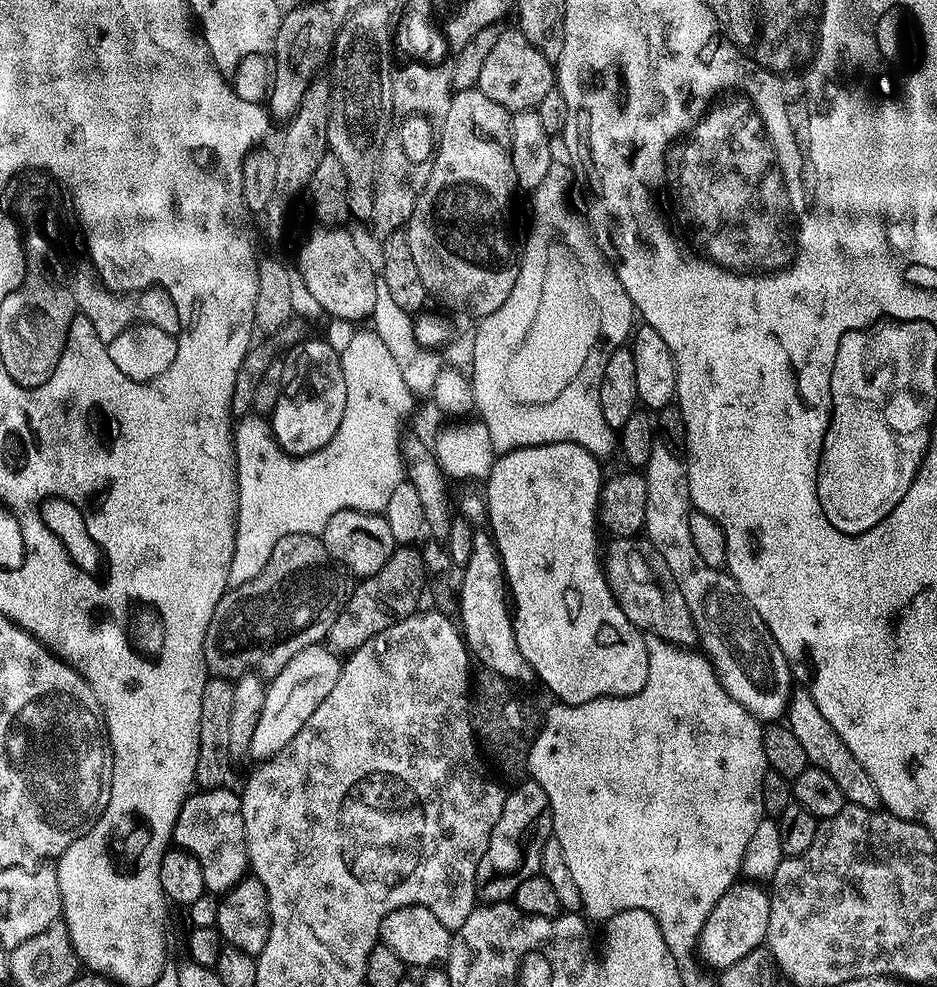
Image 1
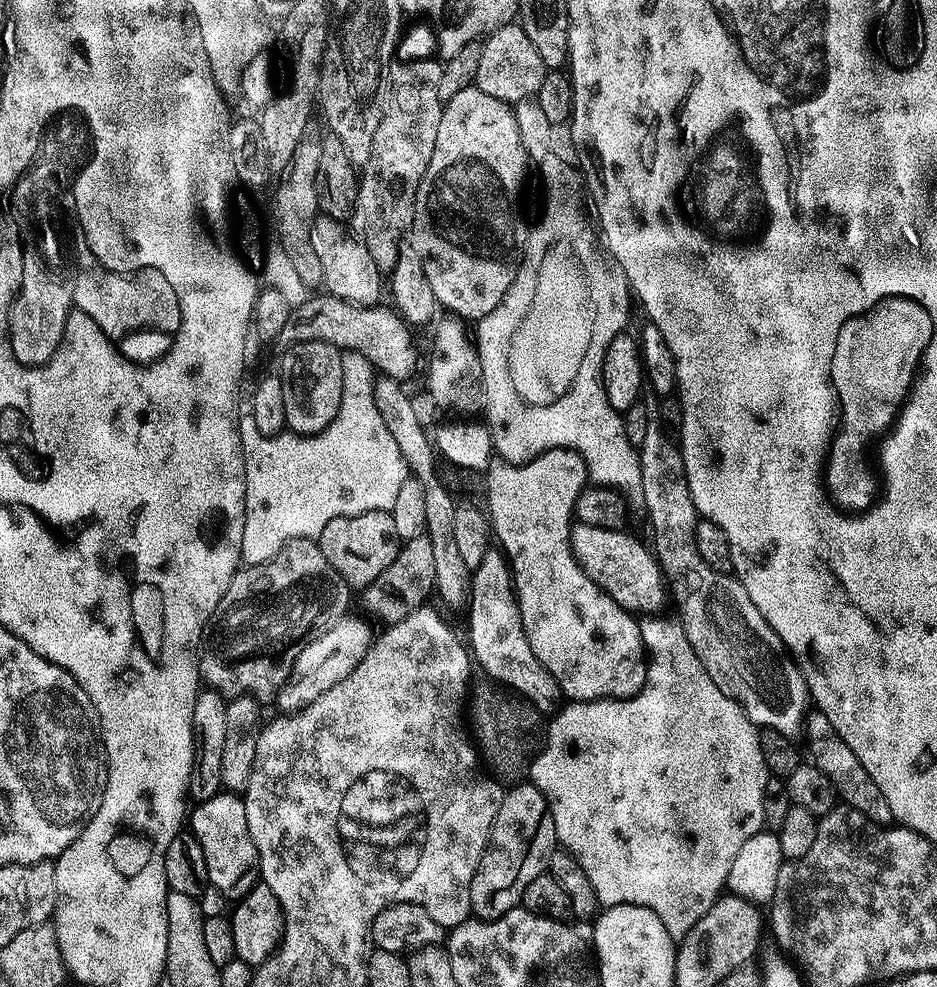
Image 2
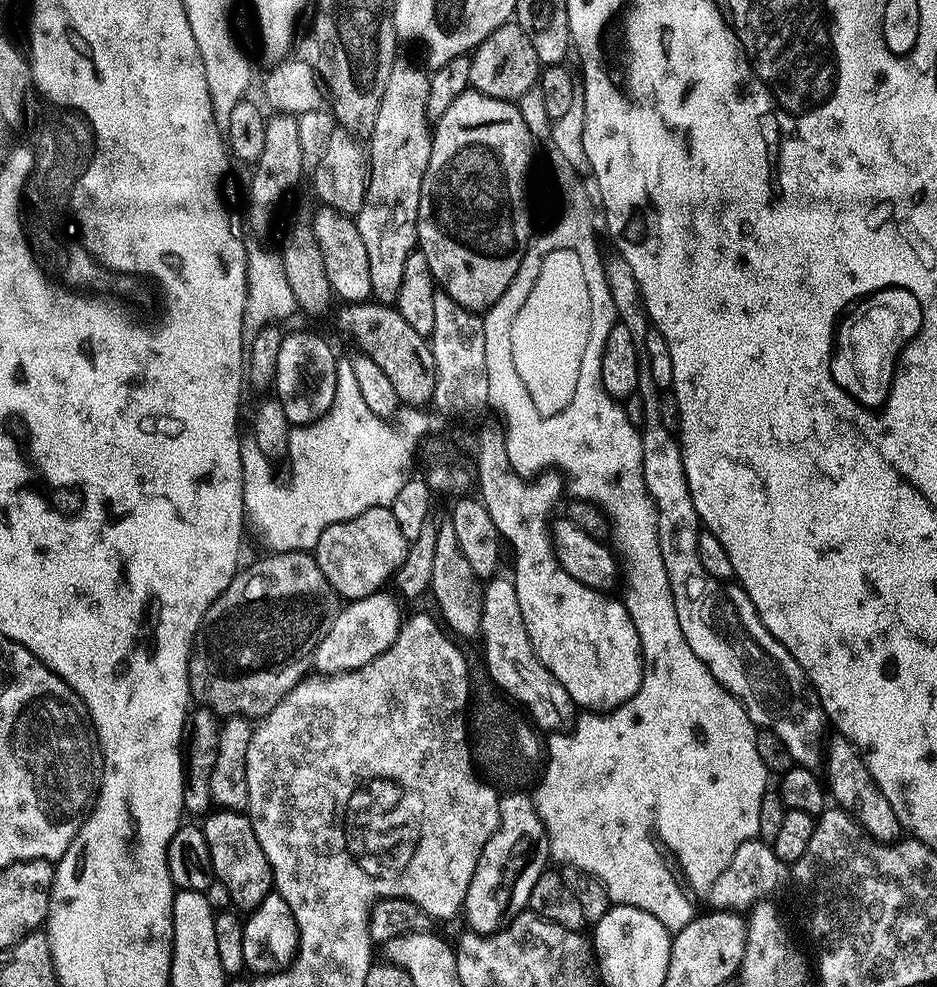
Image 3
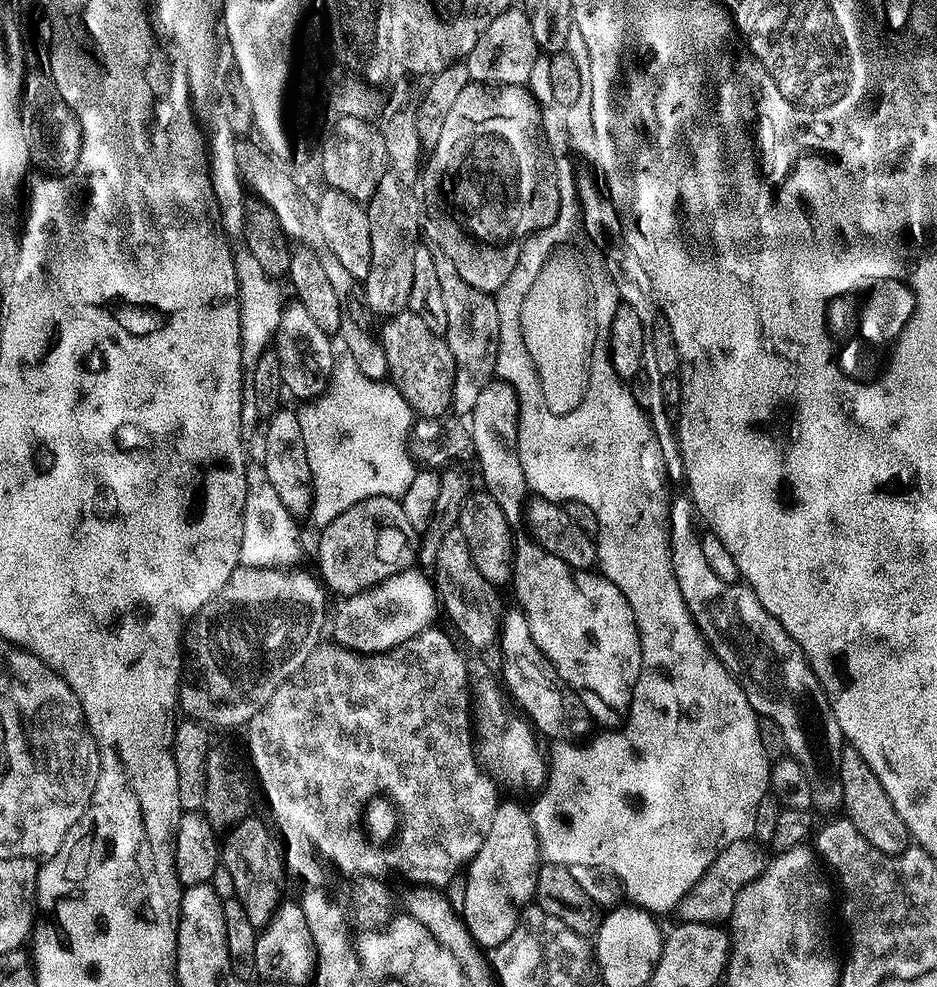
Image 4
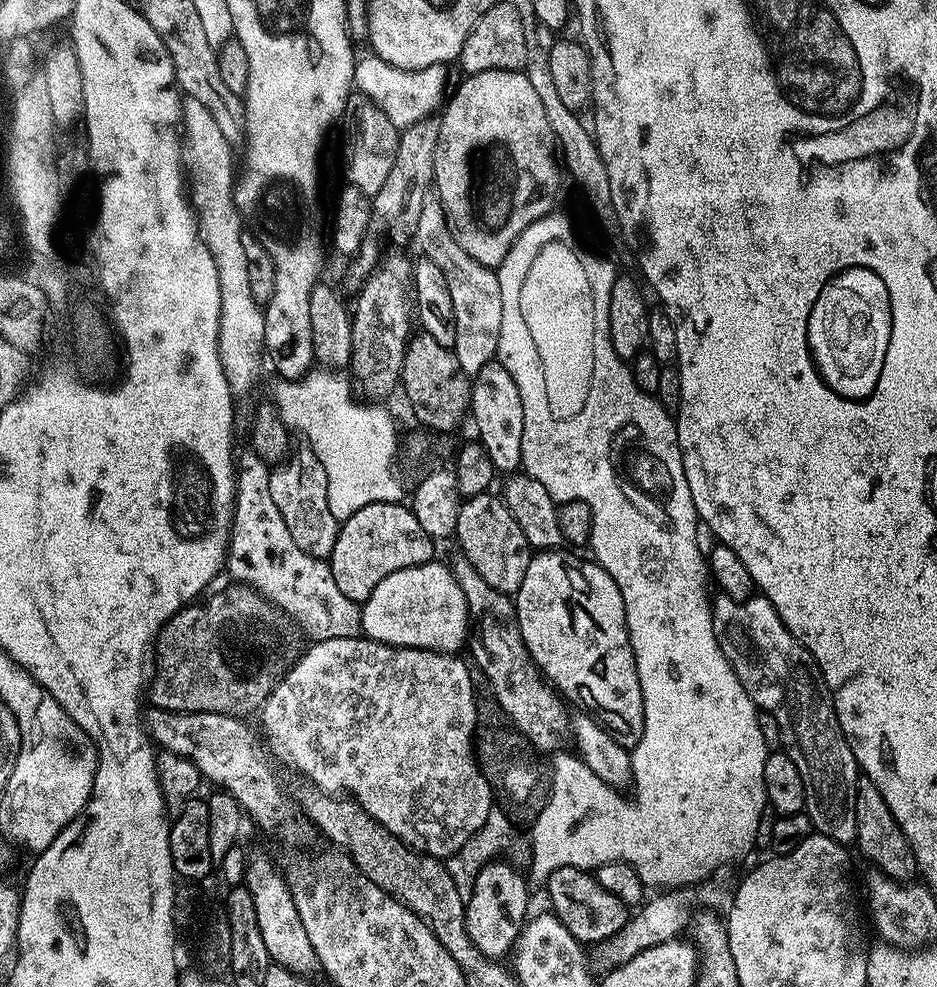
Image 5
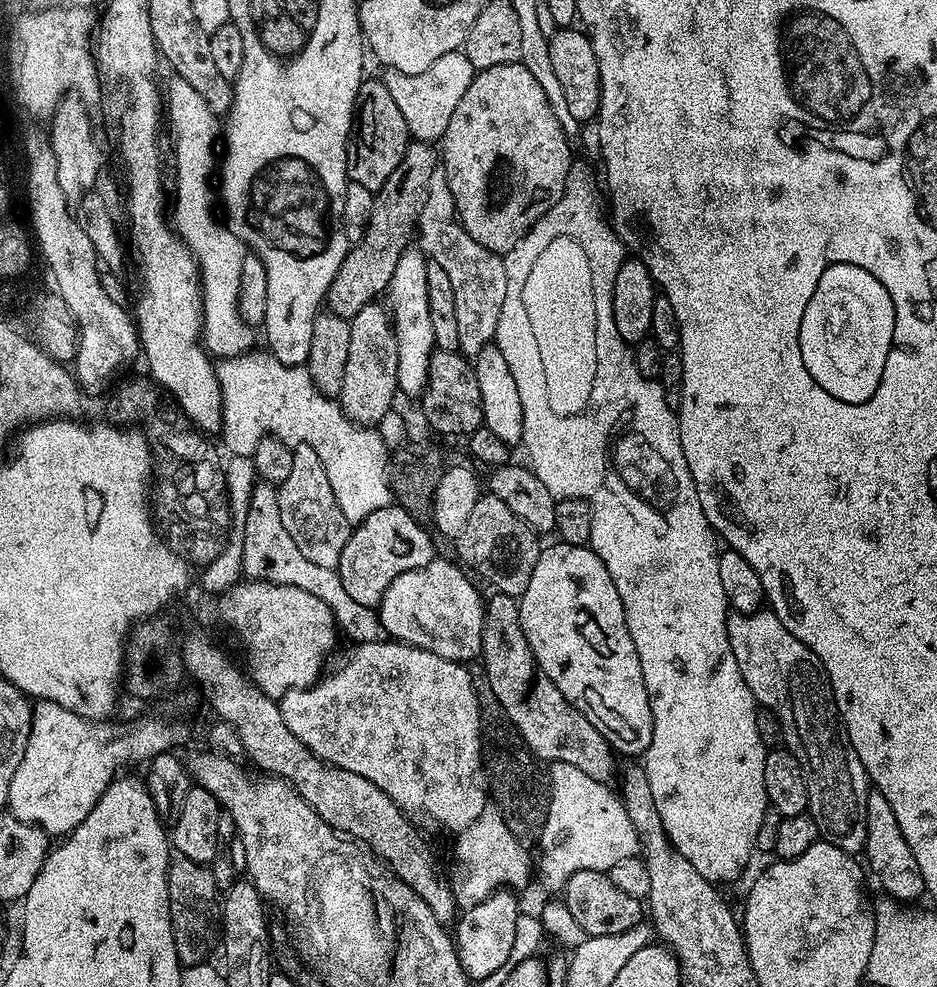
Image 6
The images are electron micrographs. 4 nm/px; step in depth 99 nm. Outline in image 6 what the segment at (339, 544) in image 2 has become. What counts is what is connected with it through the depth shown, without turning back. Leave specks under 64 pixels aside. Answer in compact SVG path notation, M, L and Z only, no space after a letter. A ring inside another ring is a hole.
M399 506L374 510L351 529L338 569L342 584L355 601L375 609L398 574L424 568L434 559L434 540L416 525L417 517Z

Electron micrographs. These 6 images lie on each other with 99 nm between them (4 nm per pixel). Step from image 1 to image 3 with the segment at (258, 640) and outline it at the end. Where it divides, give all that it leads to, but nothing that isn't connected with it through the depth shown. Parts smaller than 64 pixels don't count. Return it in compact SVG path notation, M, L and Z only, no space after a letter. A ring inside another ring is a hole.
M311 551L276 552L268 555L272 556L258 561L257 564L250 565L249 568L247 566L241 567L237 571L236 577L230 582L230 586L226 586L224 593L206 610L206 614L200 623L200 631L192 645L192 656L188 659L188 690L191 699L197 705L211 708L217 717L220 718L229 716L263 718L268 716L270 710L274 710L274 706L278 706L278 702L282 702L285 692L289 692L294 685L305 679L306 673L309 671L307 668L310 668L310 661L313 659L316 648L320 644L320 638L328 631L328 627L332 625L332 619L338 611L336 591L332 589L330 582L326 582L326 574L322 574L315 555Z

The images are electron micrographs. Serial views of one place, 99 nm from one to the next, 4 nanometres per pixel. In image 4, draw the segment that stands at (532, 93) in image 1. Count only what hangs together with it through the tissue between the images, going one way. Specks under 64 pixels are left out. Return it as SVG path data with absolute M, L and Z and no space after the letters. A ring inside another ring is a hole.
M523 7L507 8L474 42L474 50L466 57L469 81L477 84L518 84L527 85L530 69L534 62L542 55L540 48L534 42L534 30L530 30L530 18Z

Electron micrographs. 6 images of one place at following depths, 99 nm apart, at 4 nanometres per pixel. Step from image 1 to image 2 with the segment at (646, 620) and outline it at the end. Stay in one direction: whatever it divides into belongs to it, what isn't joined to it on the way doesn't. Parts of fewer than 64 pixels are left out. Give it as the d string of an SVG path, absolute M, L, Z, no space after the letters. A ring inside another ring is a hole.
M576 522L568 533L568 542L572 548L572 557L580 569L605 594L614 598L618 606L633 614L654 614L663 609L660 607L664 604L664 596L666 600L666 585L660 564L653 549L635 540L628 530L602 530L598 526L586 526Z

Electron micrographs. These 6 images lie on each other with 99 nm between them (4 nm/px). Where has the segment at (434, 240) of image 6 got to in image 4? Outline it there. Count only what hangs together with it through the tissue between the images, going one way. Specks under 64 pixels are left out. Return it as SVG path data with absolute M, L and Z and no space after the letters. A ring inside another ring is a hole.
M439 250L433 251L434 266L438 269L438 282L442 285L445 302L447 334L444 339L455 364L455 382L452 387L451 413L471 415L478 396L495 375L497 346L500 341L500 323L497 304L489 293L470 286L454 270L454 262Z

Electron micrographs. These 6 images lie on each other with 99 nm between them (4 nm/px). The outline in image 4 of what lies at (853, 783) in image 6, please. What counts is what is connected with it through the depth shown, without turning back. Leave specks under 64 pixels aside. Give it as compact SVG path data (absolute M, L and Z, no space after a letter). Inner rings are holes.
M681 494L677 500L675 497L671 501L669 513L672 569L674 578L678 578L678 590L682 590L682 598L694 622L699 626L700 633L707 640L713 654L730 670L730 674L736 677L755 712L760 716L774 718L774 722L778 722L778 730L782 730L786 738L787 755L800 763L806 774L806 782L810 782L812 808L817 813L818 811L832 812L828 814L839 813L844 807L840 751L845 748L846 741L844 732L834 718L832 703L826 698L824 687L820 685L814 670L808 665L808 657L804 655L798 642L794 642L794 638L786 634L778 618L774 618L764 609L762 602L758 602L751 588L740 582L734 584L722 582L722 578L718 578L714 570L706 566L706 554L702 554L698 531L696 532L695 526L692 525L692 520L694 521L694 509L691 499L684 494Z

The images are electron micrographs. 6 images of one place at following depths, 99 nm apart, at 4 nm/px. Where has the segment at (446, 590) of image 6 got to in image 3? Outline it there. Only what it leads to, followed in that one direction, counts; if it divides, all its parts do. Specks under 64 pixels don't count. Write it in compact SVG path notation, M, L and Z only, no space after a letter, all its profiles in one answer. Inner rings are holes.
M381 590L373 596L345 603L337 611L332 625L321 636L314 653L314 668L317 673L349 672L354 668L361 668L389 648L400 632L402 615L400 616L395 598L386 593L387 591Z

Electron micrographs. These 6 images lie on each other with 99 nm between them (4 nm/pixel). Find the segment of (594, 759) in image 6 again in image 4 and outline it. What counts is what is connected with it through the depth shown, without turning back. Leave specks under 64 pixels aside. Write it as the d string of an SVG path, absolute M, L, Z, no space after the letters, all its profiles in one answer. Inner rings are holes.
M459 528L450 530L446 538L438 546L438 558L434 565L434 587L442 605L442 612L452 619L454 627L460 631L459 639L469 644L469 649L484 650L497 643L502 625L502 607L500 608L500 592L498 588L482 578L474 562L470 550L467 549L466 539Z

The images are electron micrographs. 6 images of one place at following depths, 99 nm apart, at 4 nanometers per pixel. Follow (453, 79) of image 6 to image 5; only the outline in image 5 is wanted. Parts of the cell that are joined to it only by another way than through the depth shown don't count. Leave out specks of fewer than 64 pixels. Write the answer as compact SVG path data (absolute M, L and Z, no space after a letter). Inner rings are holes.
M361 55L356 61L355 87L359 95L367 96L373 104L378 105L382 114L386 114L386 118L390 118L390 122L394 122L396 128L401 130L408 128L414 122L433 115L441 107L446 96L445 65L435 64L418 70L406 70L398 66L390 66L390 62L386 62L381 56L367 55L364 57Z

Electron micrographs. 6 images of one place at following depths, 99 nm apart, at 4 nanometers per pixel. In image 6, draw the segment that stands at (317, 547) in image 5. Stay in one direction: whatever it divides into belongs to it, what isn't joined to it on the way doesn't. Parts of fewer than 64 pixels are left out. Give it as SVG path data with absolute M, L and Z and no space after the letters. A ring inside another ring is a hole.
M297 443L292 448L292 457L294 463L290 465L290 478L283 480L276 488L283 525L294 538L295 545L315 565L339 569L342 550L350 535L346 514L342 514L342 506L338 506L338 498L334 498L334 490L330 490L330 478L326 478L322 458L314 454L311 446Z

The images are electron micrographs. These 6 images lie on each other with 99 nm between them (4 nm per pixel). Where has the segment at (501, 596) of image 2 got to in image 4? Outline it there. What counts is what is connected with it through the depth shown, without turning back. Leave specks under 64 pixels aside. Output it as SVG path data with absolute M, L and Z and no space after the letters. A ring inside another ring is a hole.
M519 610L505 611L498 637L498 649L504 658L502 682L518 703L524 707L523 715L541 737L549 736L552 742L580 742L591 728L594 728L592 715L578 698L573 688L554 670L554 666L538 650L533 642L530 628Z

